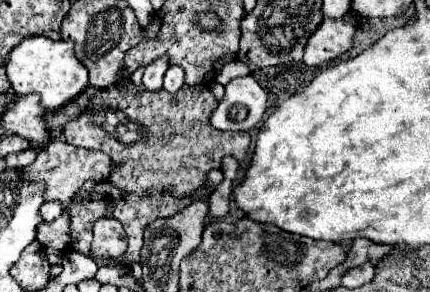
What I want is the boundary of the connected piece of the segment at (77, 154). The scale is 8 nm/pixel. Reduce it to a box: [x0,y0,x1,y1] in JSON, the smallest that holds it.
[21,140,111,204]

